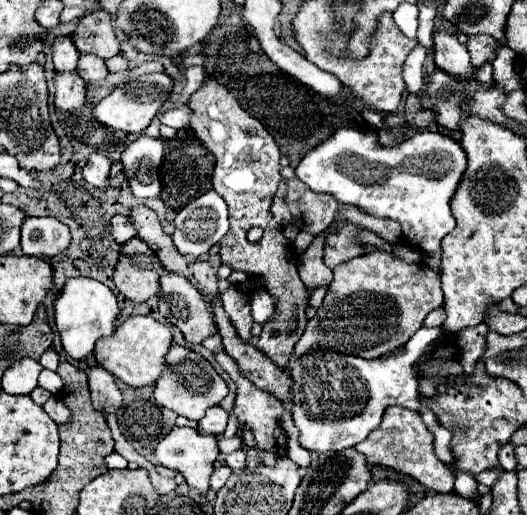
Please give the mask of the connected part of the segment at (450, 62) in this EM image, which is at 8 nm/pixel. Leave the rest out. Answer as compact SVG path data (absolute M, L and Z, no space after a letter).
M434 31L434 61L438 69L446 71L452 77L458 77L458 81L462 83L470 83L474 79L470 53L456 35L450 35L446 31Z

